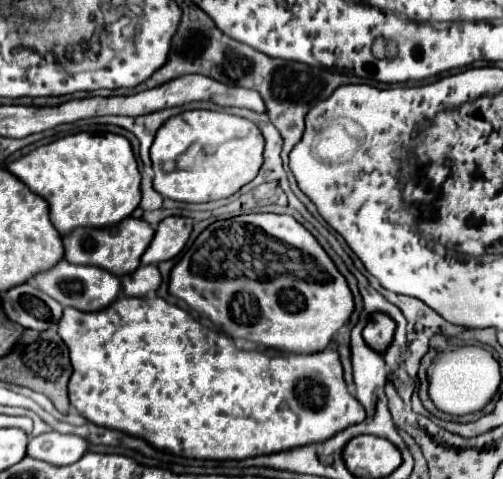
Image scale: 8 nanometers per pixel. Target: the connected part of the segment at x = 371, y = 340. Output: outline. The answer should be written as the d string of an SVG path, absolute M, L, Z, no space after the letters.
M374 314L368 322L368 326L364 328L364 340L366 340L366 344L370 344L370 348L384 354L394 338L394 328L396 328L396 324L390 316Z

